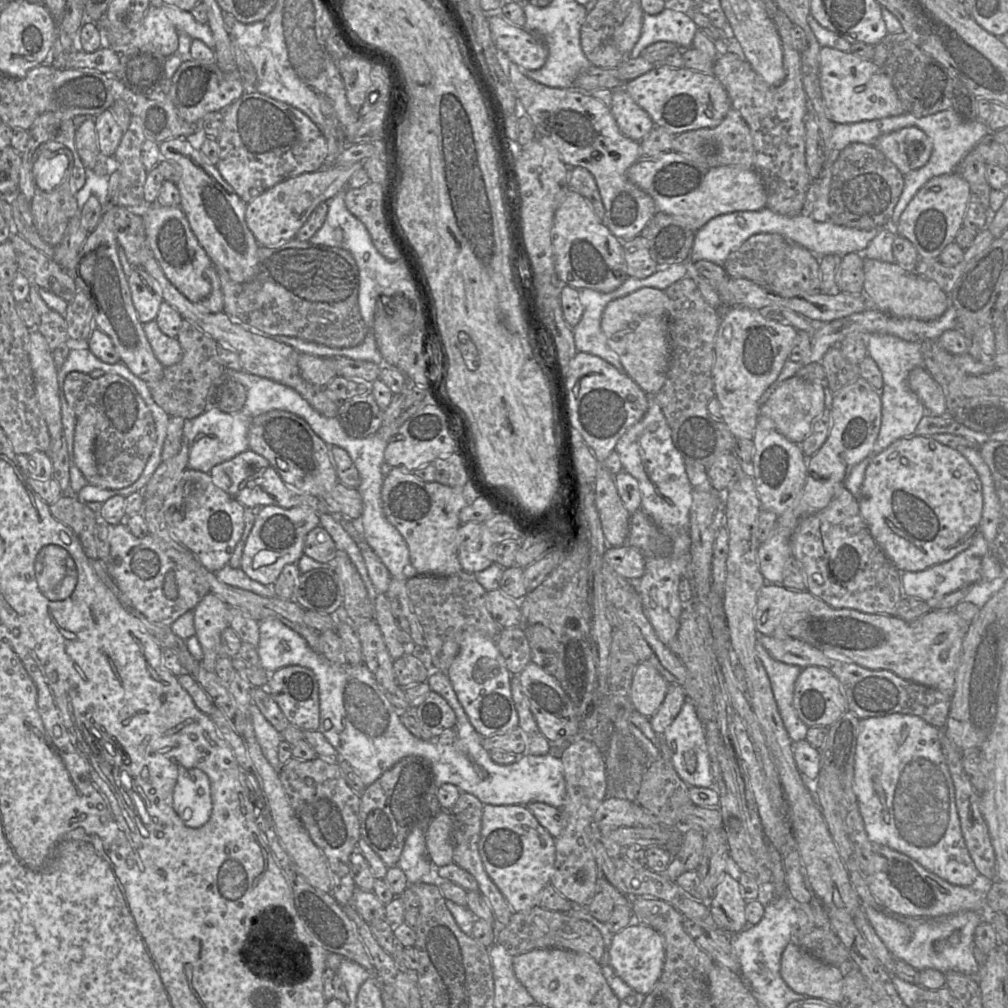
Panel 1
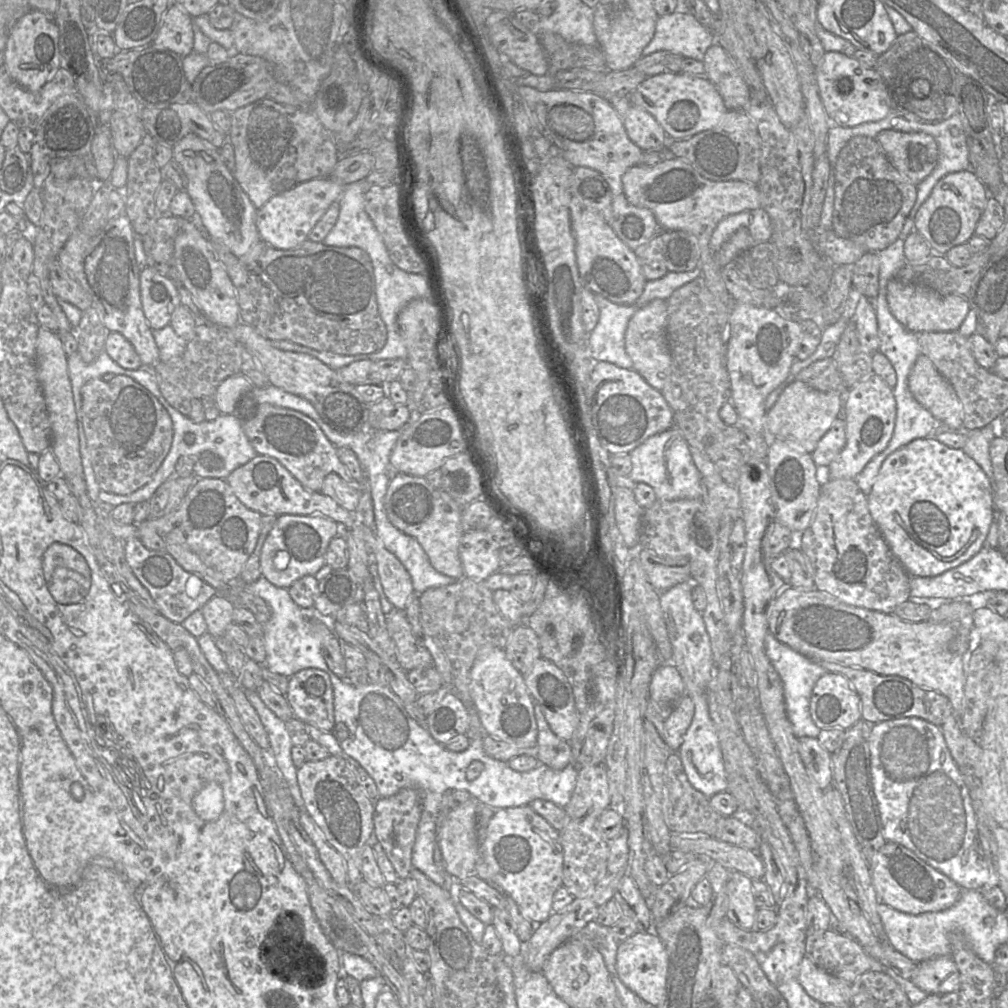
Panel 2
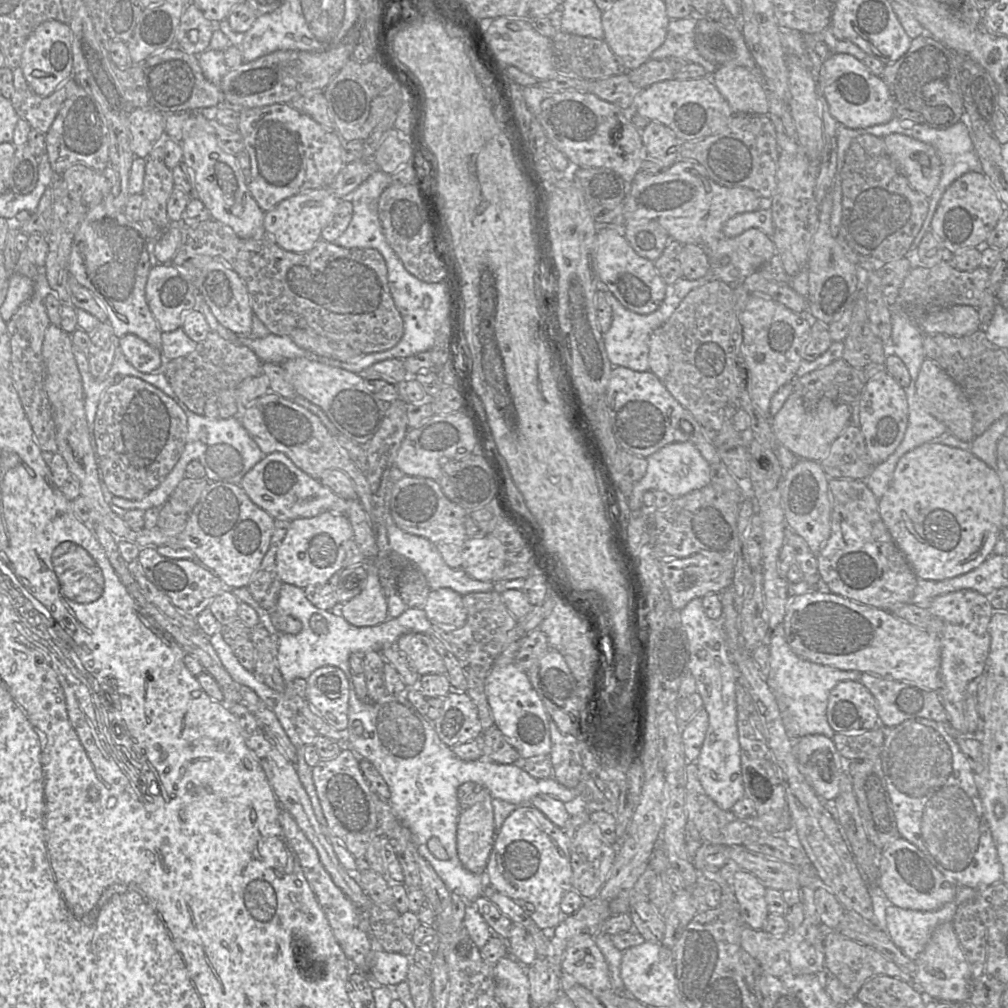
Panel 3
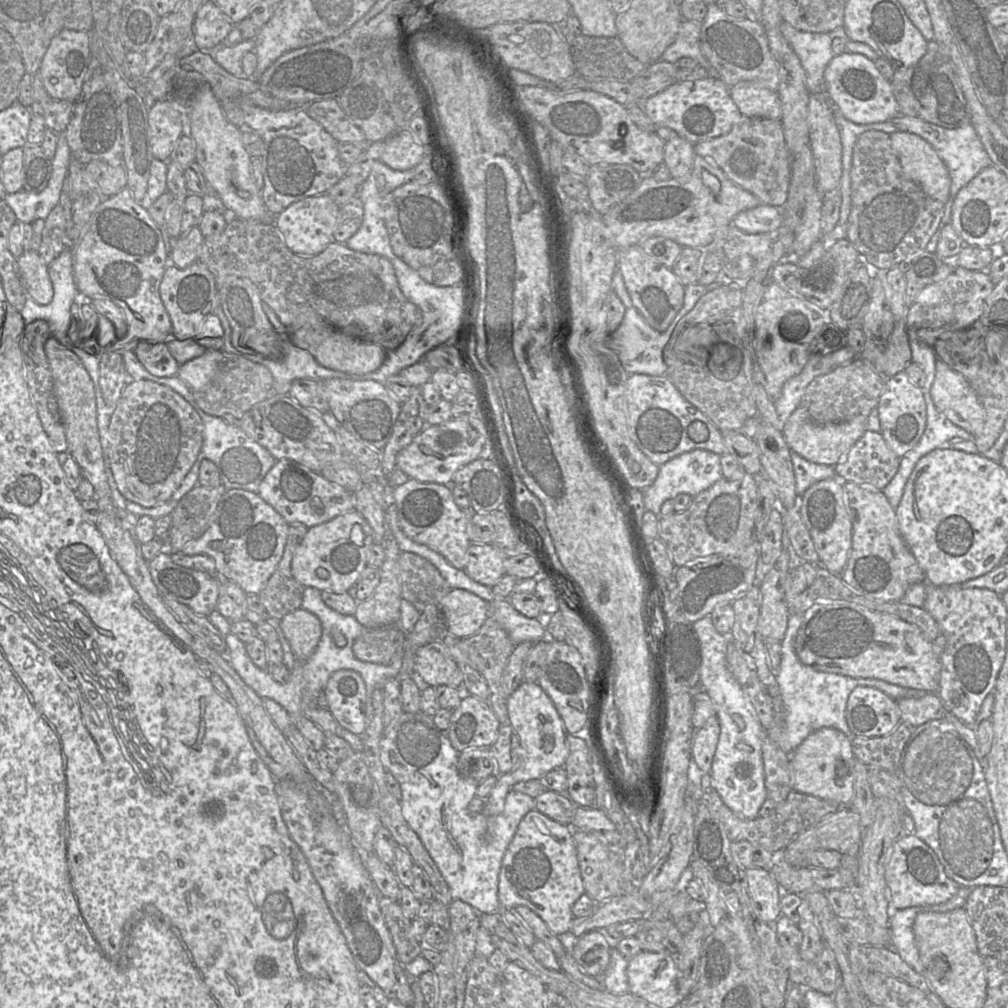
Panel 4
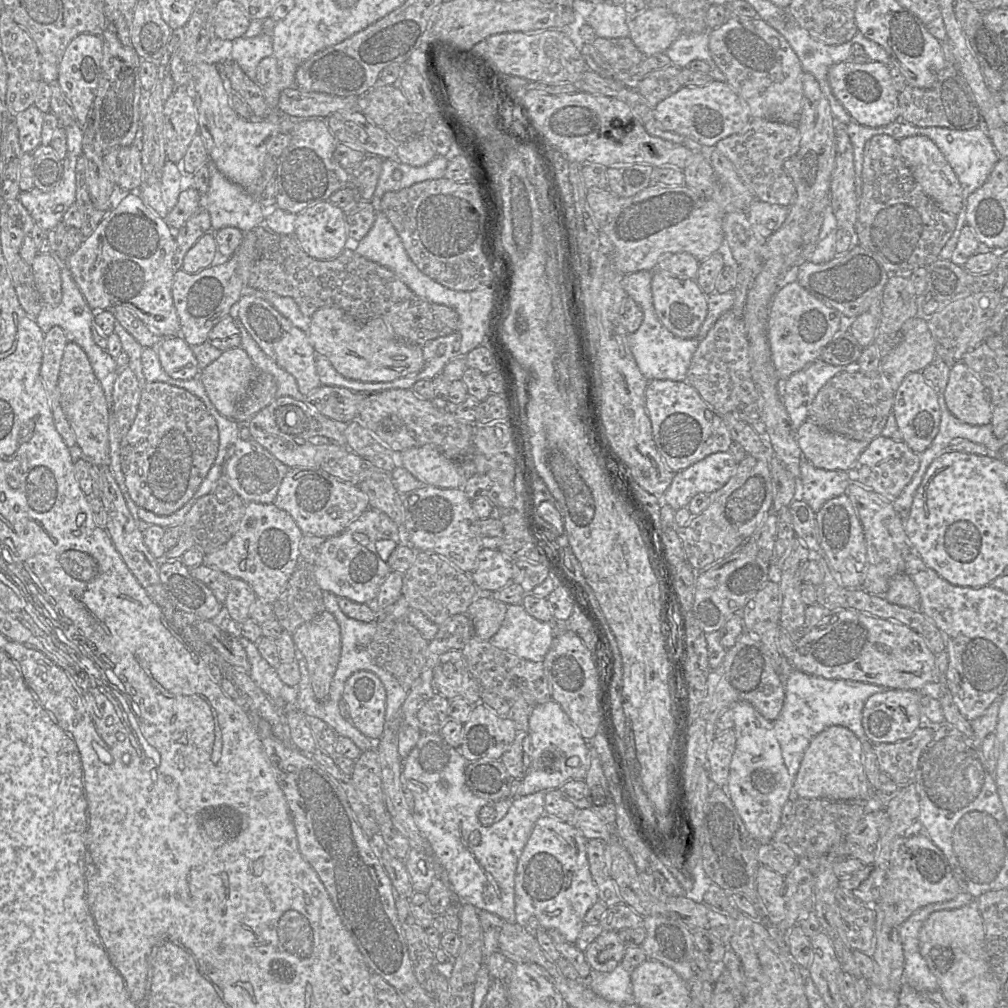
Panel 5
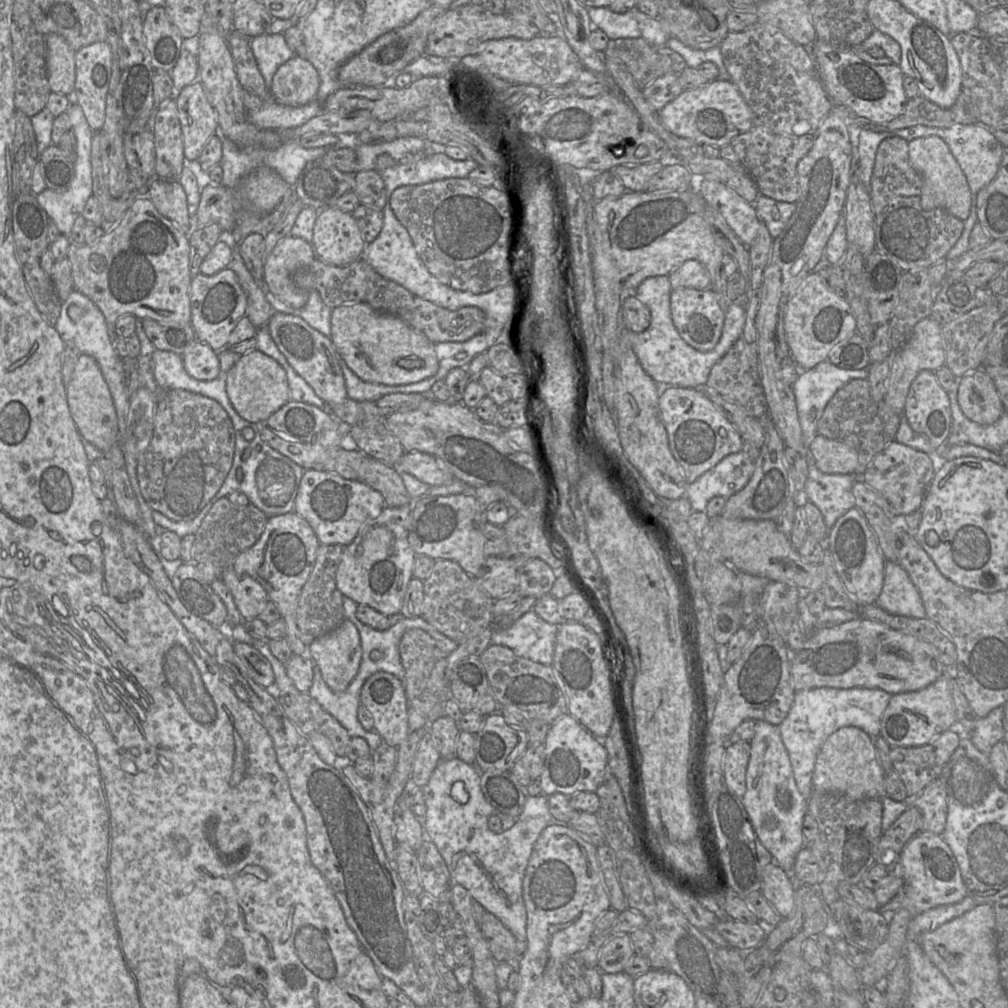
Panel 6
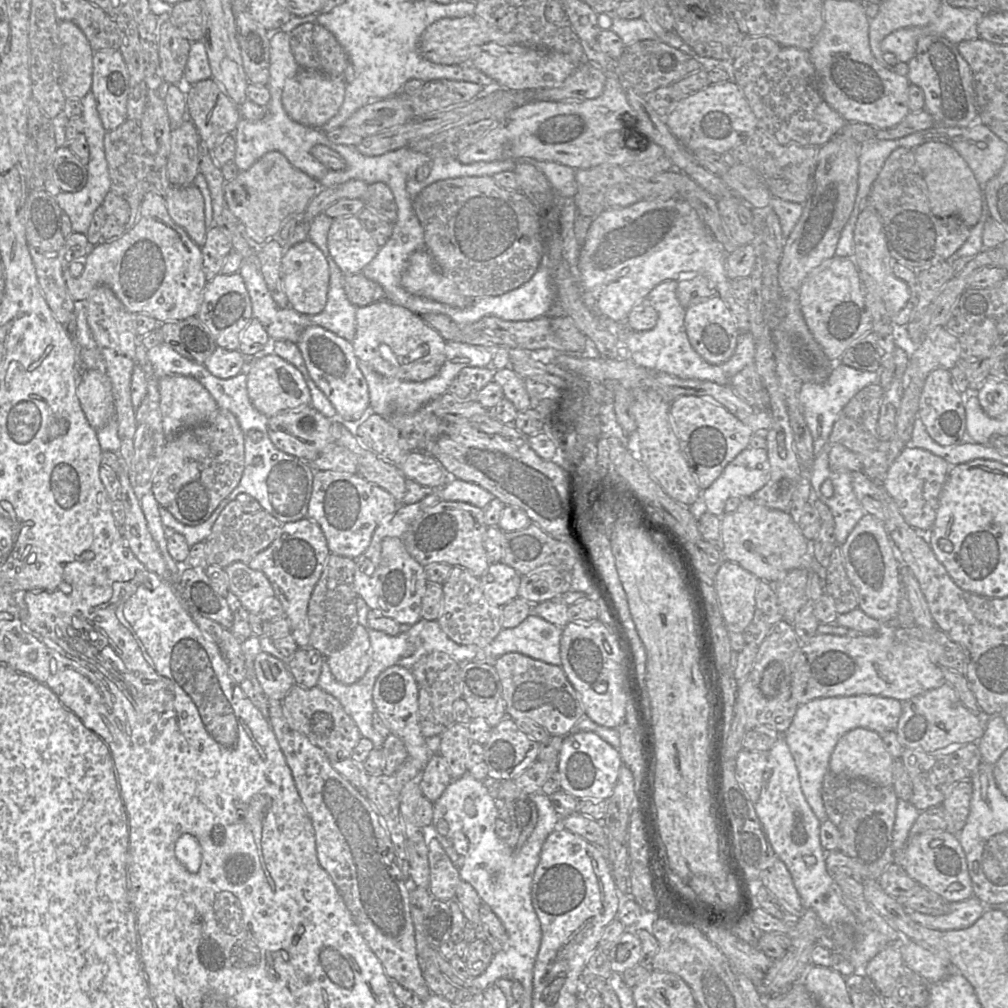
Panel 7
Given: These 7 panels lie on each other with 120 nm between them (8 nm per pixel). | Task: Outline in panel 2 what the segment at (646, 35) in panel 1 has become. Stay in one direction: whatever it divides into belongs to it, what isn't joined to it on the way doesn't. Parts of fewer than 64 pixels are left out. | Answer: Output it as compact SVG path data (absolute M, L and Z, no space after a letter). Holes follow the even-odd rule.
M674 12L658 17L654 36L642 56L665 51L702 62L705 52L714 43L713 32L691 14Z

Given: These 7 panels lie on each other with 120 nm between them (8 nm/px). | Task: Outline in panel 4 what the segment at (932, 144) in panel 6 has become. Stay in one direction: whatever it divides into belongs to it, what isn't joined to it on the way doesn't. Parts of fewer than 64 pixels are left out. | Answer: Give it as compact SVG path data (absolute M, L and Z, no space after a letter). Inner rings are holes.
M909 132L890 134L892 149L906 176L929 197L947 203L951 177L935 149L923 138Z

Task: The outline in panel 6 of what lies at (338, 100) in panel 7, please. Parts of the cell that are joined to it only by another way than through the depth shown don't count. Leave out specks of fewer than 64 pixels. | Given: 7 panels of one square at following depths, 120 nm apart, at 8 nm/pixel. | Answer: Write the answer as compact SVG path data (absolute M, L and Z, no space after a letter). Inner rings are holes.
M294 55L277 69L268 90L280 104L303 106L317 99L319 86L319 74L313 64Z

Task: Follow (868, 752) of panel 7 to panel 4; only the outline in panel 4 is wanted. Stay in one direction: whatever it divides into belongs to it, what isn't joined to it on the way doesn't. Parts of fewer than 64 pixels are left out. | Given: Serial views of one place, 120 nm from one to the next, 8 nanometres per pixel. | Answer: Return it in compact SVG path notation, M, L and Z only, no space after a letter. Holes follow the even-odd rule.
M825 727L812 732L791 754L792 791L838 804L849 804L854 796L855 764L851 738L840 730Z

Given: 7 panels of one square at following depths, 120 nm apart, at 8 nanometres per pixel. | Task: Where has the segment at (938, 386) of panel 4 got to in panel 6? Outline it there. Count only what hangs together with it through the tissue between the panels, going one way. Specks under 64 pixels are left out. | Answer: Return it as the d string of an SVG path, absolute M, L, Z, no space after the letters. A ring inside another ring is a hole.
M983 369L958 378L957 400L965 417L980 425L995 423L1005 412L993 380Z

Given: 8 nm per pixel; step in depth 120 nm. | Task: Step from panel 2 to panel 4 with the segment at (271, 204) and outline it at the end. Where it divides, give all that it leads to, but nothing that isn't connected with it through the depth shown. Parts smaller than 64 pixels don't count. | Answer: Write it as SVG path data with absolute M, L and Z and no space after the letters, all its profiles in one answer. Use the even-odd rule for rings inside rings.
M328 194L312 196L289 205L275 216L273 224L293 253L314 256L335 242L333 234L338 223L339 210L340 207Z

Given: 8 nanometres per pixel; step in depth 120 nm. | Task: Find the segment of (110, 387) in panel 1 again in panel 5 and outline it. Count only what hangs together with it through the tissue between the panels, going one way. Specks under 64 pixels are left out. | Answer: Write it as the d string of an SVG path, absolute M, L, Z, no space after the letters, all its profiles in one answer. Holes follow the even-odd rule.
M146 383L134 423L120 443L125 485L138 507L157 515L170 515L184 507L216 464L218 452L217 423L197 396L168 383Z

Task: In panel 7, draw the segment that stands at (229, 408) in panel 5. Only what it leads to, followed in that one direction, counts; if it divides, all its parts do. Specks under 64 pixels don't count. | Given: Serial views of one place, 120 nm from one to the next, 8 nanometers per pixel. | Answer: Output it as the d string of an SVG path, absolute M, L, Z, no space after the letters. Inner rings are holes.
M275 354L247 357L244 373L247 376L247 392L253 406L268 418L282 412L310 406L310 389L301 372Z

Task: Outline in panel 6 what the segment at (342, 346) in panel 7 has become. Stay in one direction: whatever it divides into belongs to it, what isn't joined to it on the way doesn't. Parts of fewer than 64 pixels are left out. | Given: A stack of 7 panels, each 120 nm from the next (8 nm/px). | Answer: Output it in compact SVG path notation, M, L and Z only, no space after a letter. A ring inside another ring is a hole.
M276 312L265 327L280 352L293 369L313 388L326 405L336 405L347 398L341 357L330 337L309 326L303 319Z

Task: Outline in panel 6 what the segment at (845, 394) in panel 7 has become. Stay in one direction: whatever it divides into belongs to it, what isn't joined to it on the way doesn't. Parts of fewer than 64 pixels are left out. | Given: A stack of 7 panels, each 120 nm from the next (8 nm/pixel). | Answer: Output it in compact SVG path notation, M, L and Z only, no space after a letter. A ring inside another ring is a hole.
M822 361L815 367L802 371L793 385L797 413L802 429L804 445L807 447L818 435L817 424L834 394L852 379L867 379L868 367L858 370L843 369L829 361Z

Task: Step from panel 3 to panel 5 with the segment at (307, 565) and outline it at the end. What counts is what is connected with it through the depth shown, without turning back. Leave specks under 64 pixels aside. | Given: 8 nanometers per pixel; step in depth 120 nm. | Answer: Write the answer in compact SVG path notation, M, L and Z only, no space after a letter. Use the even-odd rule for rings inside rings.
M369 508L352 521L343 532L325 539L314 570L316 581L324 592L364 604L368 604L376 597L380 586L392 570L378 554L369 538L374 543L378 540L392 540L399 545L401 544L399 525L387 514Z

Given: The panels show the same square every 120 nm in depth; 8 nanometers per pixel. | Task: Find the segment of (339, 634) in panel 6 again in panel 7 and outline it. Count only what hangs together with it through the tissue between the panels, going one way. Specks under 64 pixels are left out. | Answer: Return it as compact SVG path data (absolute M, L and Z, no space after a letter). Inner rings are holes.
M358 625L349 641L326 657L325 662L339 683L351 685L360 680L372 662L371 644L366 628Z

